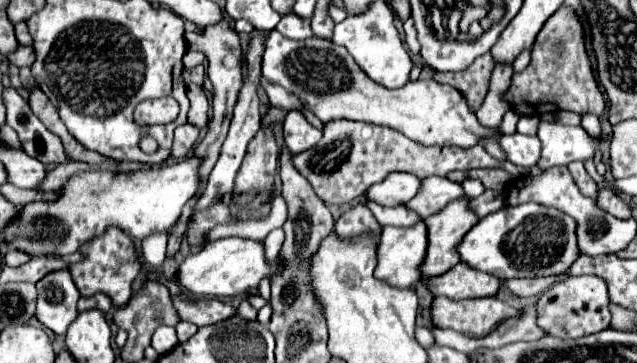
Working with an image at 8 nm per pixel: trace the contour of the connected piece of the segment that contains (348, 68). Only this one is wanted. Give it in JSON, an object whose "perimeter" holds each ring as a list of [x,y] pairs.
{"perimeter":[[[272,30],[266,40],[262,76],[296,94],[302,106],[314,112],[322,122],[346,118],[390,126],[426,146],[438,144],[470,148],[476,146],[480,138],[500,138],[496,128],[486,128],[476,120],[474,112],[468,110],[464,96],[458,94],[456,88],[438,84],[432,78],[408,82],[398,90],[382,88],[364,76],[346,48],[336,46],[332,40],[290,40],[278,30]]]}

